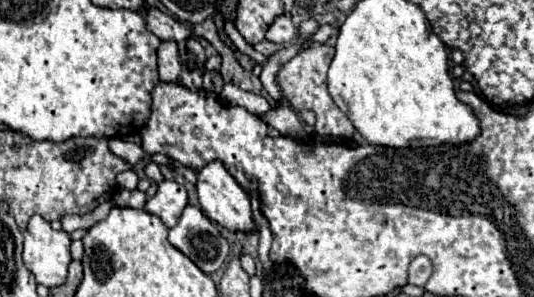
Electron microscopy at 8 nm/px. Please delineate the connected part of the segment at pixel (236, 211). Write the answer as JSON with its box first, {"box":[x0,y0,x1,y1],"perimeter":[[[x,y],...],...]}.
{"box":[197,160,257,232],"perimeter":[[[219,160],[209,162],[207,166],[203,166],[197,172],[197,194],[199,194],[199,202],[201,202],[201,208],[207,214],[207,218],[219,222],[223,228],[227,228],[227,230],[245,230],[245,232],[257,230],[257,224],[253,220],[253,212],[251,212],[249,196],[235,182],[235,178],[225,170],[225,166]]]}

